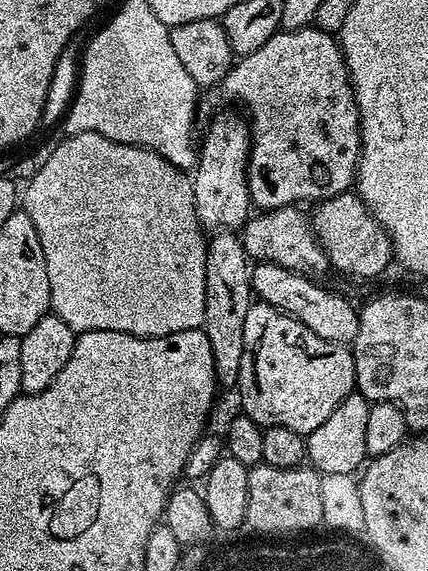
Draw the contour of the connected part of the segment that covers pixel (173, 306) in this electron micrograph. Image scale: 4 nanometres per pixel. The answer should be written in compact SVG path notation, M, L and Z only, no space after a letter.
M82 132L67 136L52 147L49 162L37 170L32 180L26 181L21 192L21 208L33 218L37 238L41 238L41 250L45 254L45 270L49 274L51 291L51 312L65 322L75 333L89 330L117 330L134 336L164 336L177 334L181 330L202 328L205 318L205 243L204 229L199 227L195 209L195 185L192 177L184 169L173 166L148 148L138 148L132 144L113 142L96 132Z

